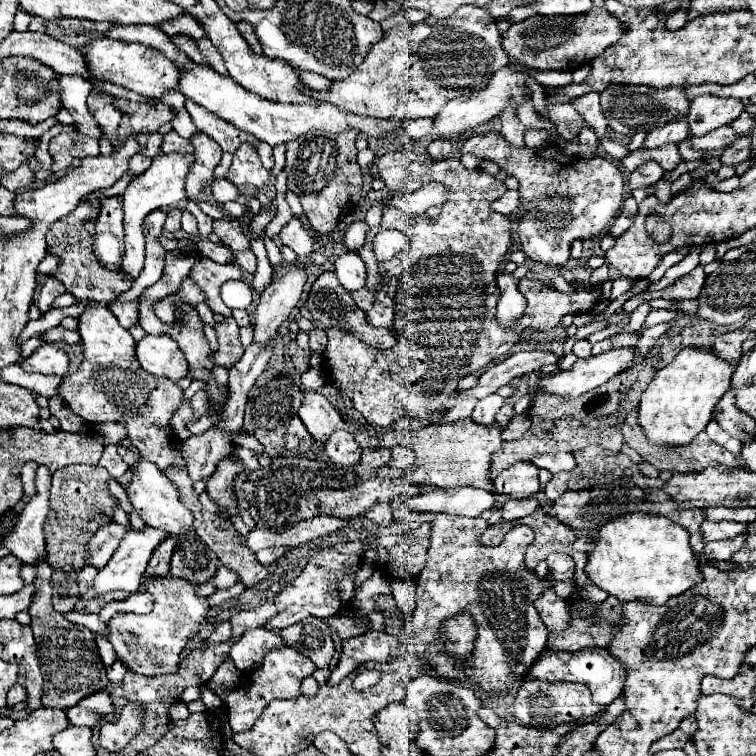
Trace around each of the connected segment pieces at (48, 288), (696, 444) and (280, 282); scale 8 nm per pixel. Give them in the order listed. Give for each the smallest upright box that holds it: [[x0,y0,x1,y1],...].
[[36,277,67,315],[621,407,739,473],[255,263,307,343]]

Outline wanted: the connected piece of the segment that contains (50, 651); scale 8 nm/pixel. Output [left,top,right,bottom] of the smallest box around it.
[29,559,109,709]

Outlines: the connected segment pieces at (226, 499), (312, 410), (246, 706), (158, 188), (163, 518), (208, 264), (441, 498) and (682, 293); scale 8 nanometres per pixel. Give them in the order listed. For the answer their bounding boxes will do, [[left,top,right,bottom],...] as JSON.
[[207,457,243,515],[297,389,349,443],[225,645,315,733],[121,155,191,277],[127,461,195,535],[189,253,241,317],[407,487,507,517],[679,265,705,301]]

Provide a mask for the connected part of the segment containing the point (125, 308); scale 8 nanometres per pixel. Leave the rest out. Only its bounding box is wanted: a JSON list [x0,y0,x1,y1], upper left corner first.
[111,301,139,329]

